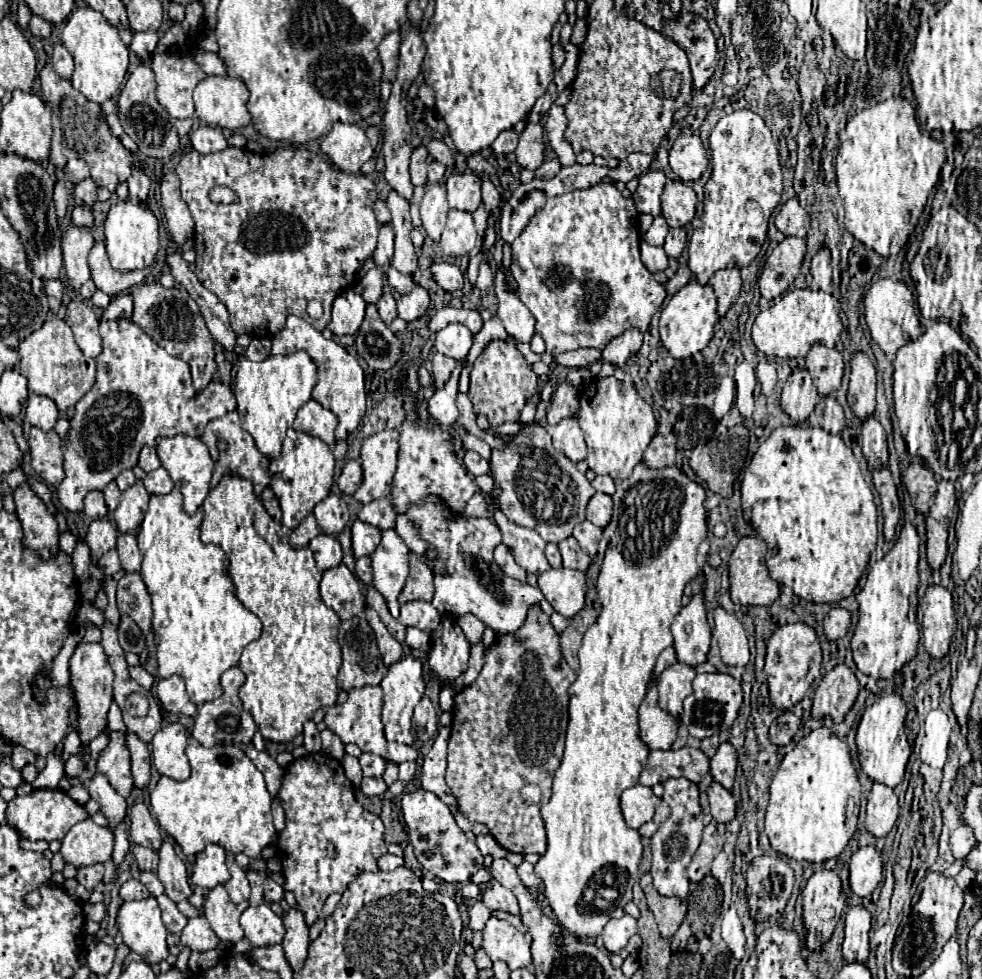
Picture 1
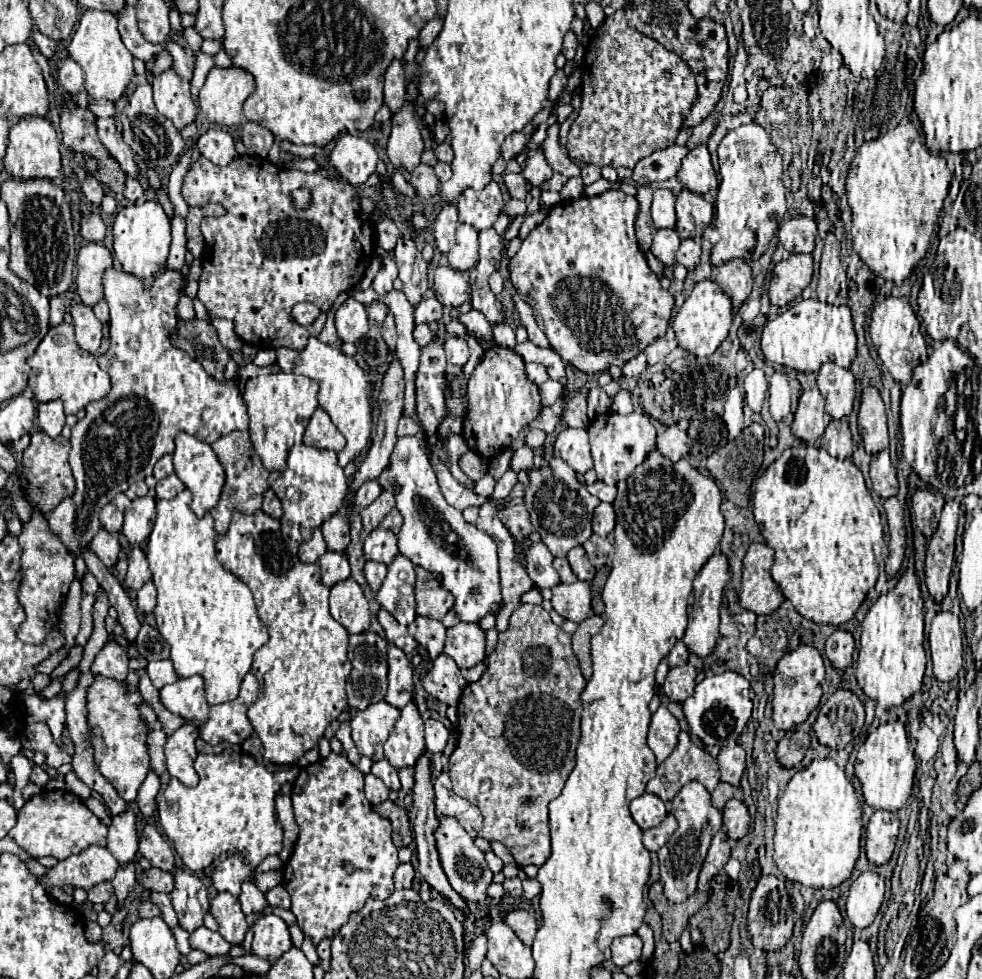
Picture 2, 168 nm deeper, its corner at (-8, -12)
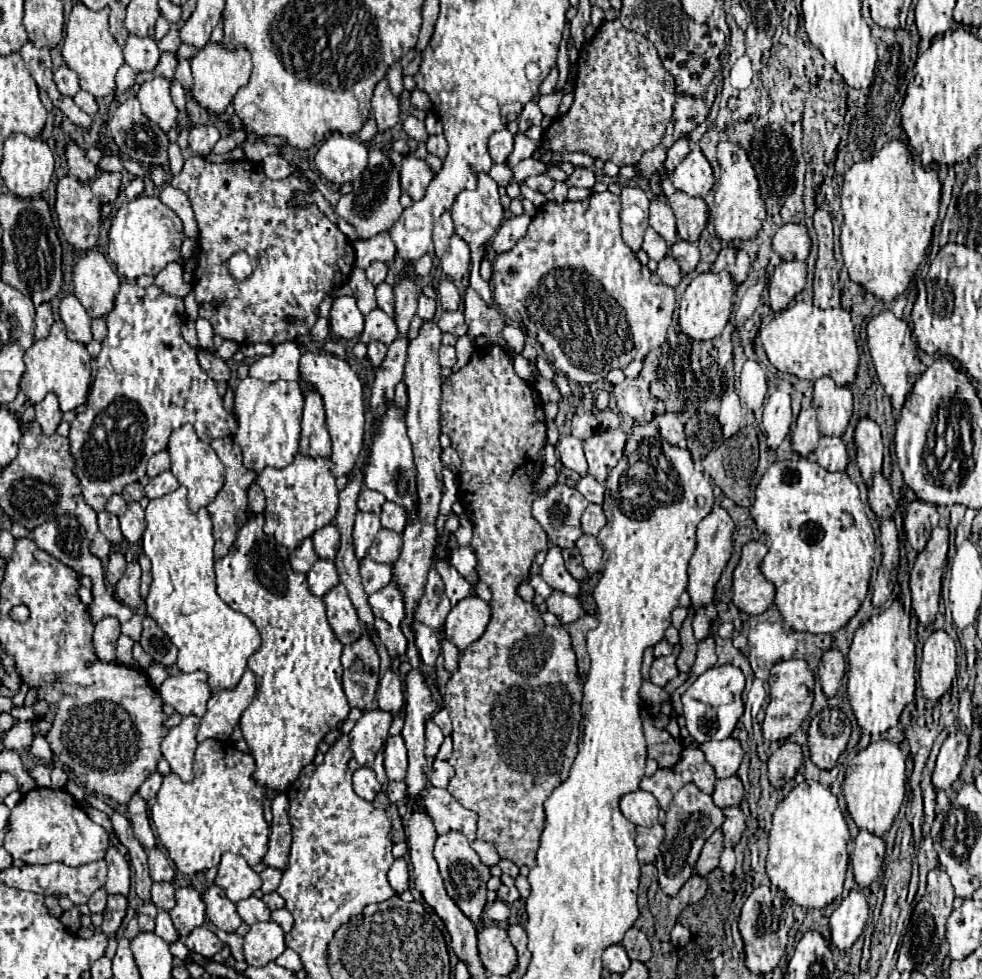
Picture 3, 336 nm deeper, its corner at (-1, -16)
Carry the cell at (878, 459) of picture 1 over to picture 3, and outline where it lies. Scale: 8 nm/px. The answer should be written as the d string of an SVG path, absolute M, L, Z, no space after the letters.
M877 474L873 478L873 486L869 490L869 504L879 520L889 520L897 508L897 502L891 494L891 486L883 478L883 474Z

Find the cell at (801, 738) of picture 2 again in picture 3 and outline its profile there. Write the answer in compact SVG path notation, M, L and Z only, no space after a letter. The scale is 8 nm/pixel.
M785 742L777 752L773 752L769 758L769 782L773 788L783 788L789 780L793 780L801 762L801 748L795 742Z

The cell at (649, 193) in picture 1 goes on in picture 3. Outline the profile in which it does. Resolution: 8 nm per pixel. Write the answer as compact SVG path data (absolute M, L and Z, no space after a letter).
M655 198L651 200L651 210L649 210L649 224L665 238L667 246L671 248L677 242L677 228L675 228L675 216L669 208L667 202Z

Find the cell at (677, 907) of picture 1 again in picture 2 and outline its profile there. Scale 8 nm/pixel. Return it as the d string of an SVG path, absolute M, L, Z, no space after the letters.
M656 882L650 886L650 900L656 912L660 912L662 916L662 922L664 922L662 936L666 938L666 942L676 942L680 940L682 932L688 928L690 916L694 916L704 906L704 902L708 900L708 894L696 890L686 902L670 904L662 894L662 882Z

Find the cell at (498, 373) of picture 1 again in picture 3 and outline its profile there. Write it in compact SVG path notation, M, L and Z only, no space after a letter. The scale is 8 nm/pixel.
M487 344L481 346L473 352L471 360L467 366L463 366L461 370L453 372L449 378L443 380L443 398L441 398L441 432L447 434L451 438L451 446L457 450L459 458L461 458L461 470L457 474L457 498L463 504L471 524L473 524L473 540L471 540L471 548L477 556L477 572L479 578L489 586L493 598L491 598L491 620L487 624L487 630L483 632L483 636L479 640L475 640L463 654L459 660L459 670L451 676L451 680L445 686L445 694L443 694L443 704L451 716L453 722L453 754L449 758L449 762L455 768L455 778L449 782L449 794L459 800L465 808L473 810L479 814L479 822L477 822L477 838L491 842L501 858L507 858L511 862L515 862L517 866L527 866L533 868L535 866L535 854L539 848L539 838L545 826L545 814L543 814L543 802L551 796L551 792L567 780L569 770L573 766L573 760L577 756L577 740L579 740L579 722L581 722L581 698L583 698L583 680L579 678L577 672L577 658L571 646L571 638L569 632L563 626L547 626L539 614L539 610L531 604L525 602L519 594L517 594L517 586L521 582L525 582L529 578L529 570L531 564L535 560L537 552L545 552L549 548L549 540L545 530L541 528L541 524L537 524L537 520L531 516L531 504L533 500L537 500L541 496L541 492L537 492L533 488L535 480L539 478L541 470L543 470L543 456L541 456L541 448L547 442L547 426L545 426L545 414L543 414L543 402L537 394L537 390L521 380L515 370L513 370L513 362L509 358L509 354L497 346L497 344Z

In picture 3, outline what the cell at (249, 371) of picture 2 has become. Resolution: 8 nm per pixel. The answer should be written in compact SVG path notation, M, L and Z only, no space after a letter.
M283 342L273 348L271 356L259 358L251 368L249 374L253 378L265 380L265 382L277 382L277 380L299 380L299 346L295 342Z

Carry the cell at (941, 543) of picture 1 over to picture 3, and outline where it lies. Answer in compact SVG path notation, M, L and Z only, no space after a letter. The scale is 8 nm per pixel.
M945 524L933 530L925 550L917 556L911 570L911 606L921 626L935 622L941 596L941 578L947 564L947 540L949 530Z

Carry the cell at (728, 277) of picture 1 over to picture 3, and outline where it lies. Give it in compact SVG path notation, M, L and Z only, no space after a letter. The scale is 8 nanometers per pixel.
M723 246L711 270L713 272L727 270L727 272L731 272L735 284L741 284L747 278L749 266L751 266L749 254L745 250L739 250L739 248L733 248L733 246Z

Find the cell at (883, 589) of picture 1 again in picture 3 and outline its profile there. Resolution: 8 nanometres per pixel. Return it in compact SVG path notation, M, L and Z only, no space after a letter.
M895 600L881 614L863 622L849 648L847 696L865 734L883 734L897 726L903 708L915 696L915 644L909 630L909 614Z

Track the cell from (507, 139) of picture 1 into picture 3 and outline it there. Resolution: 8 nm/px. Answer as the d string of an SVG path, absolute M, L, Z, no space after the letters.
M507 128L495 132L495 134L489 138L489 156L491 156L497 164L505 162L505 160L509 158L511 150L513 150L513 134L511 134Z

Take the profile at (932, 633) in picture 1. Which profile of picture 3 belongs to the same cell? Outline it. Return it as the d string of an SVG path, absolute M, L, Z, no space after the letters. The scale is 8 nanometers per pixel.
M945 630L933 632L923 646L919 666L919 686L927 700L939 700L956 677L957 653L955 642Z

